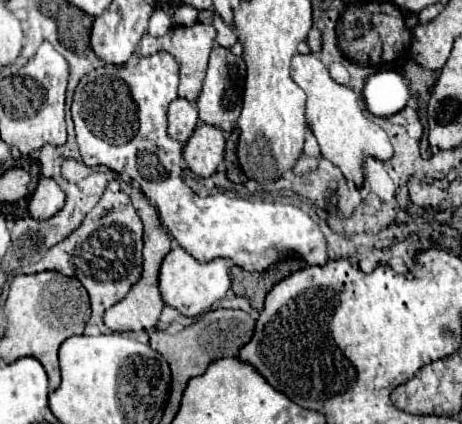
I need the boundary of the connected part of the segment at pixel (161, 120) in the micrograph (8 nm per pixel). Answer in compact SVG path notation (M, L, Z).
M157 52L153 56L141 58L137 66L115 66L105 64L101 68L85 74L73 96L73 122L77 144L87 166L105 164L121 176L135 180L149 202L157 208L161 222L167 226L169 234L179 242L179 246L199 262L211 262L215 258L229 258L247 272L267 270L287 252L297 252L309 264L323 266L327 262L327 242L319 226L301 208L279 202L251 202L224 191L215 191L211 196L197 196L181 178L181 152L183 146L167 136L167 106L177 98L179 66L175 58L167 52Z

